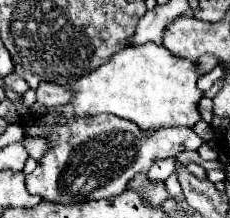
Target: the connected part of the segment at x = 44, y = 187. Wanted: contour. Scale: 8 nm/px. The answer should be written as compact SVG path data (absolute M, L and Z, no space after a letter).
M65 112L69 122L57 124L55 118L47 118L47 138L51 140L51 150L39 160L35 172L25 176L25 184L29 194L39 194L47 202L91 202L101 198L111 198L121 194L127 188L127 182L139 174L147 172L153 162L175 158L181 150L197 150L203 140L191 130L183 126L161 128L151 132L149 136L129 120L117 116L85 116L77 118L71 112Z

